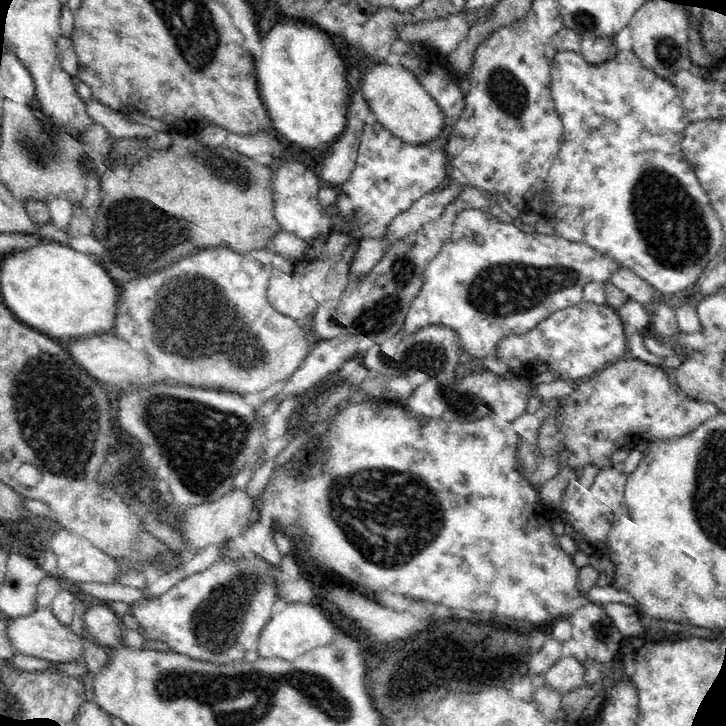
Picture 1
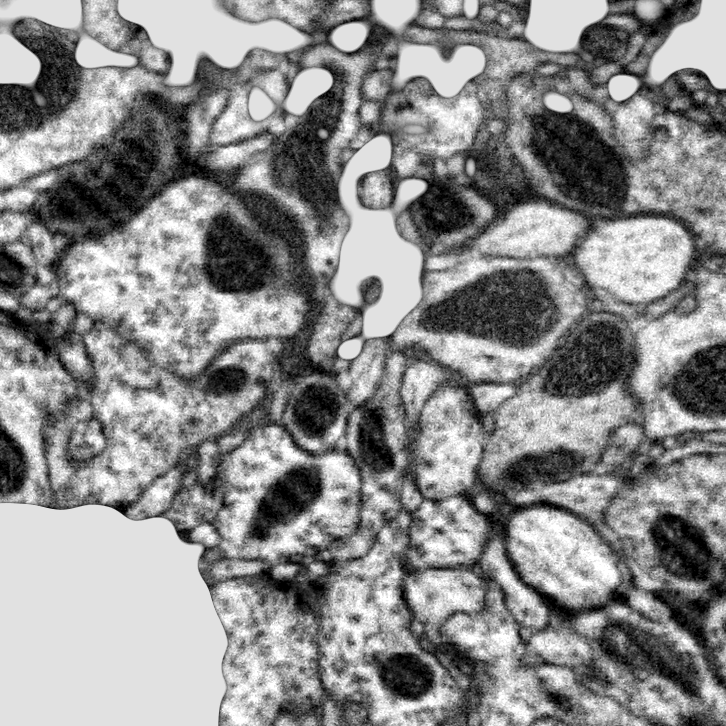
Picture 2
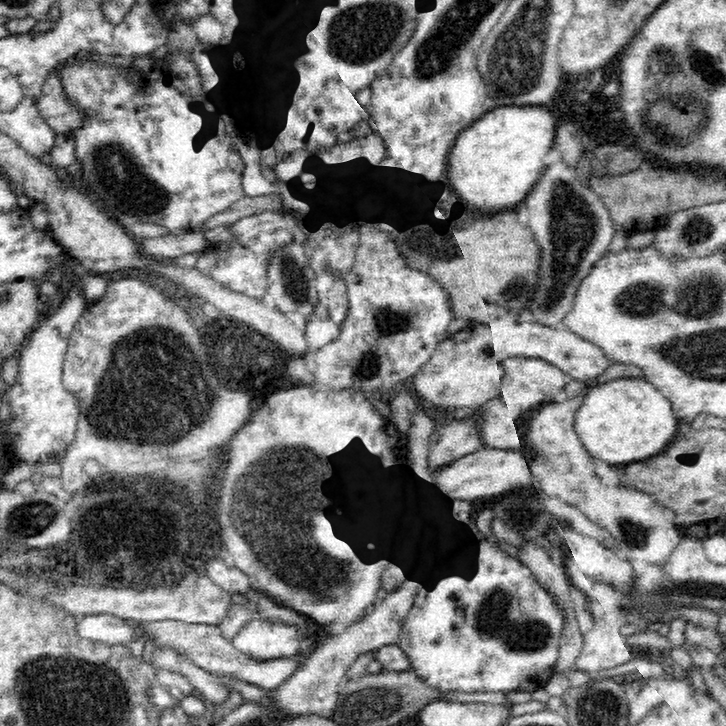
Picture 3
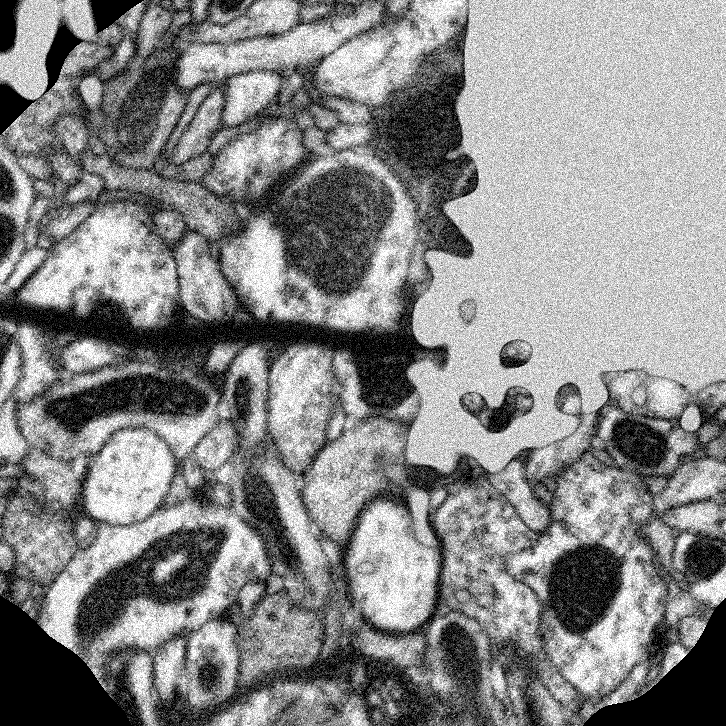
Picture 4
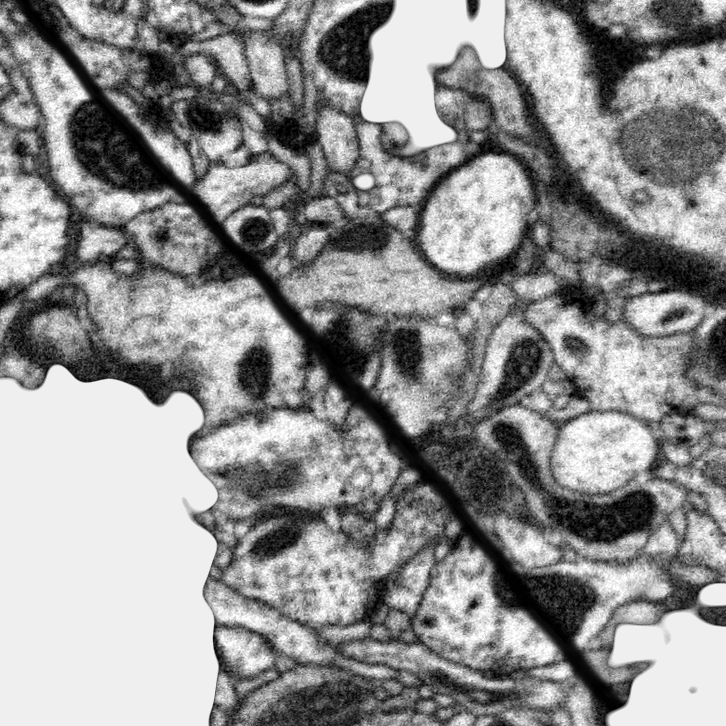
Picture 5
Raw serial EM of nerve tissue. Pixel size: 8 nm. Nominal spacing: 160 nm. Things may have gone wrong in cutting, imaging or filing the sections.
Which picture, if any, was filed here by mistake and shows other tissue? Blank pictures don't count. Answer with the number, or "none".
none

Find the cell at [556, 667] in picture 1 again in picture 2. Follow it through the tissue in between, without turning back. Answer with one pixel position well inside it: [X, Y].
[8, 226]

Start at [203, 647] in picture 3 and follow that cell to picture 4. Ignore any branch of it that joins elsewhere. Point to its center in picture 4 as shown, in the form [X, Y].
[207, 121]

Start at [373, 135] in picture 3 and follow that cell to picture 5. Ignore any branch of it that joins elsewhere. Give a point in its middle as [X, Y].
[224, 190]

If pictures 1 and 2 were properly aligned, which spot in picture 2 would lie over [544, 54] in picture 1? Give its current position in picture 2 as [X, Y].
[382, 722]

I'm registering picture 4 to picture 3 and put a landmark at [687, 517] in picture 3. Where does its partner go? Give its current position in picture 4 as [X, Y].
[13, 466]

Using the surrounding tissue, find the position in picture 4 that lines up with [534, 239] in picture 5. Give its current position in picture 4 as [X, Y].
[331, 573]

